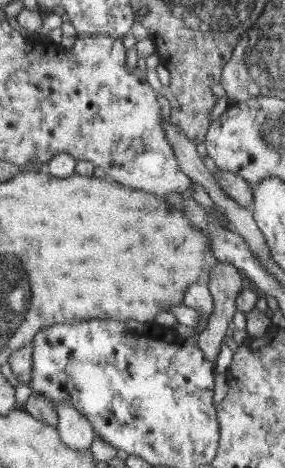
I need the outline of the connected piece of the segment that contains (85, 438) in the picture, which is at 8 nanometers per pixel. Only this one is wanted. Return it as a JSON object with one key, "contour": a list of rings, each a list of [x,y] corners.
{"contour":[[[60,402],[55,409],[61,440],[77,450],[90,449],[95,436],[93,423],[74,404]]]}

